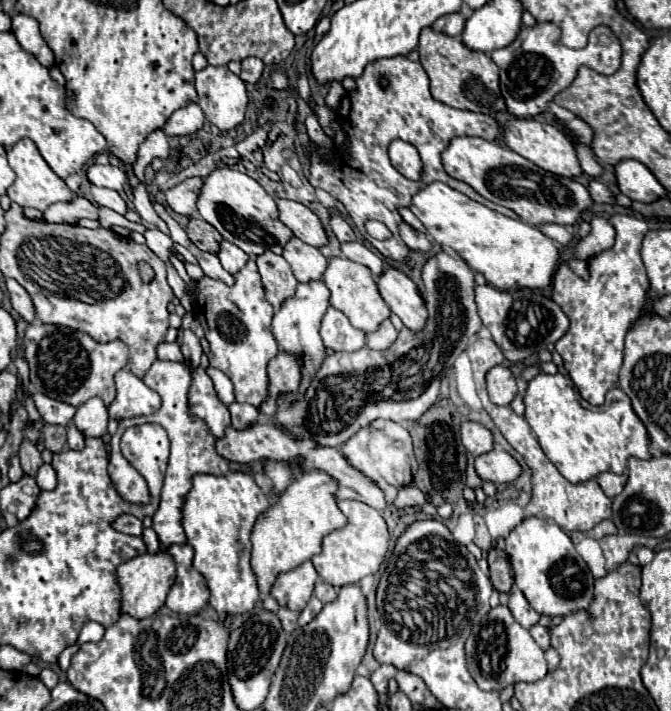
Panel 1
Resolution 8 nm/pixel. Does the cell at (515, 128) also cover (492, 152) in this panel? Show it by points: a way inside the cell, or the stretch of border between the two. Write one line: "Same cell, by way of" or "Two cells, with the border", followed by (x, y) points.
Two cells, with the border (500, 141), (507, 147), (507, 150), (522, 155), (523, 158), (538, 166), (539, 170), (549, 171), (551, 174), (562, 177), (577, 179)

